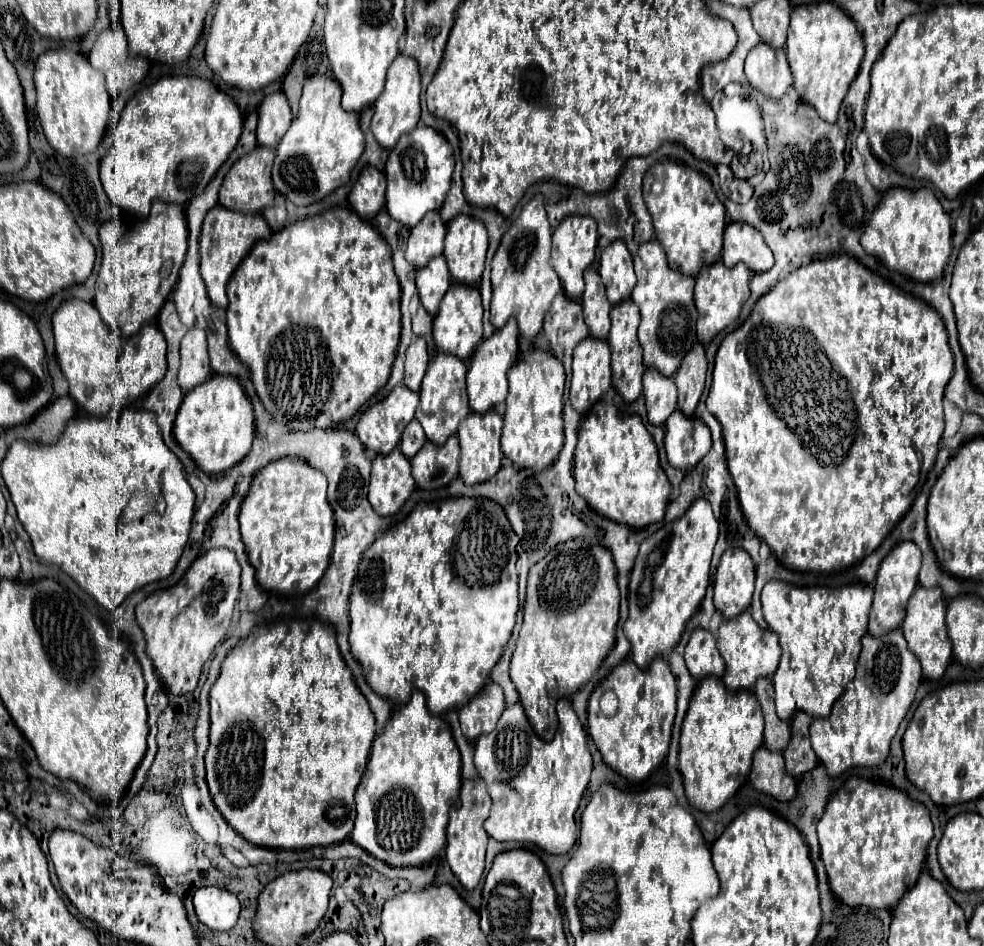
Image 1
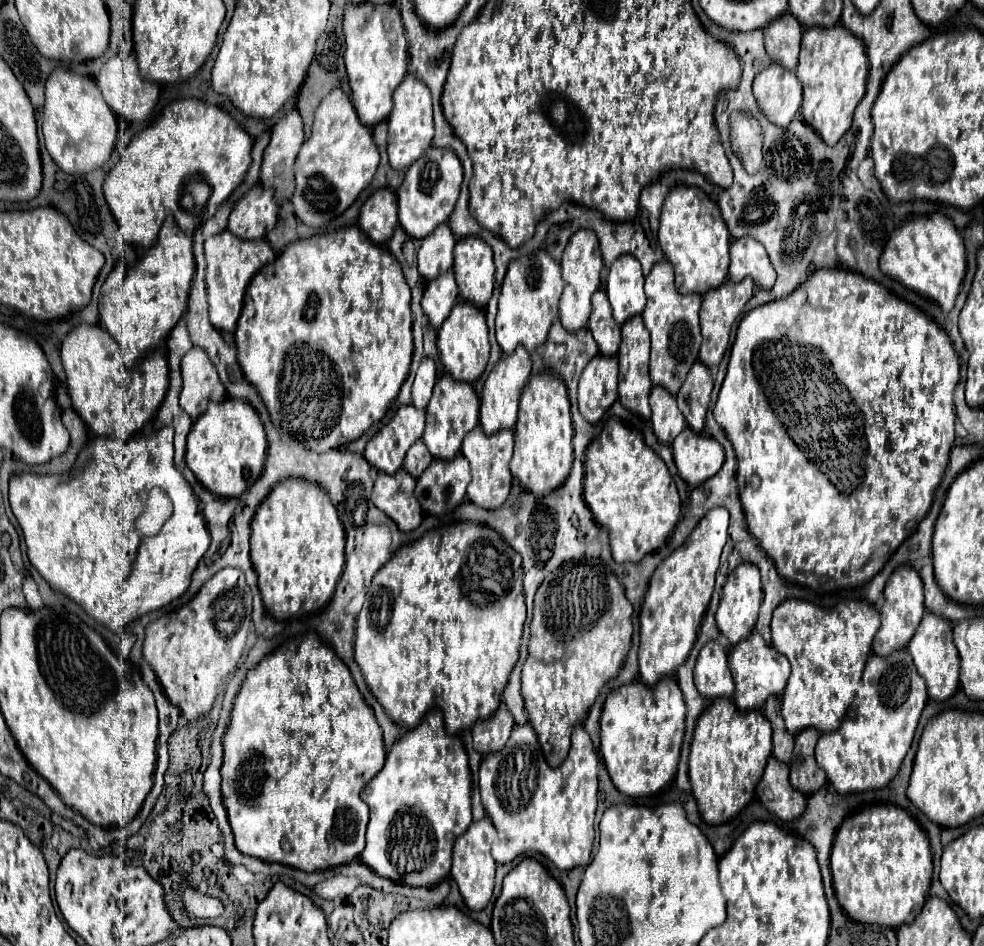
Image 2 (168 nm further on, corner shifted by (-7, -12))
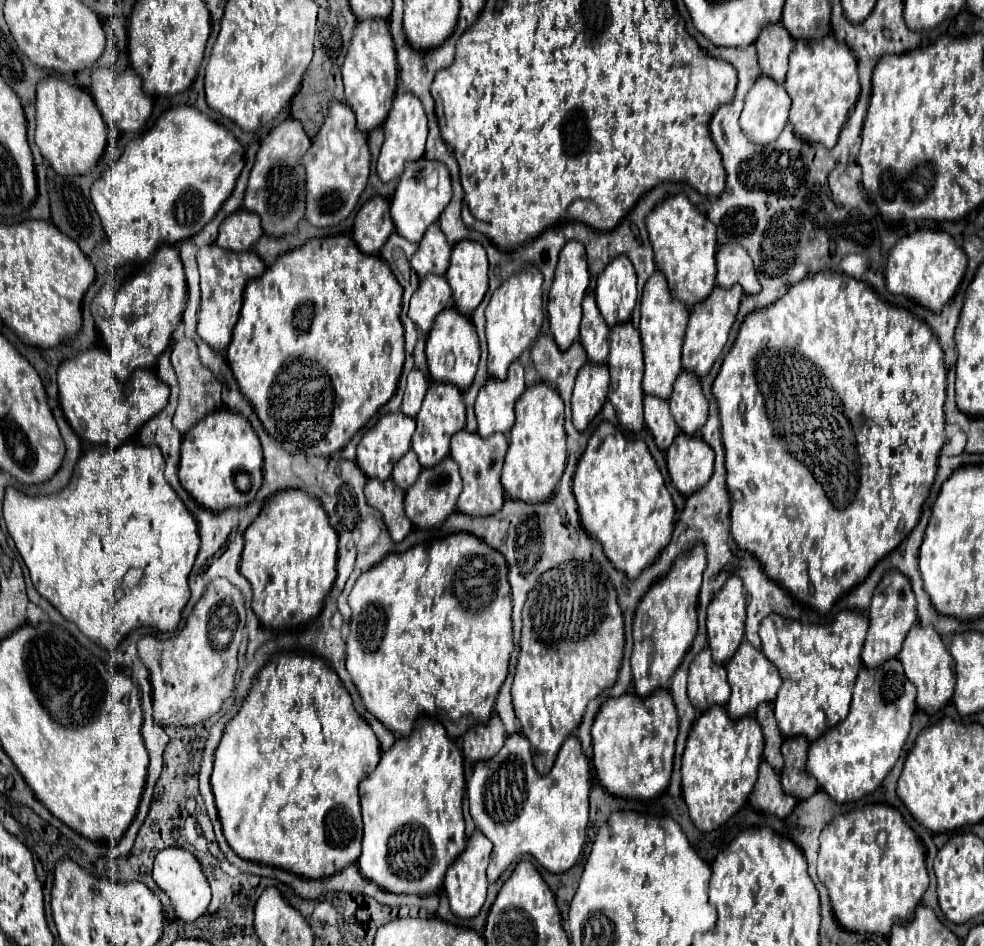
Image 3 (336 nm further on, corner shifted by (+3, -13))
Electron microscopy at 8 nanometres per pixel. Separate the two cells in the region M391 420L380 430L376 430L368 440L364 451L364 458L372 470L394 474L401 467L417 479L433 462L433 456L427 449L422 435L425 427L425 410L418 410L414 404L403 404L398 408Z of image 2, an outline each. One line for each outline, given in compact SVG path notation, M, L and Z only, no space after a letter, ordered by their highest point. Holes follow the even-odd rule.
M405 403L395 413L385 426L373 433L365 447L363 456L376 472L394 474L400 470L406 453L423 435L425 410Z
M420 437L406 453L403 469L405 469L408 474L412 475L413 478L417 479L432 462L433 456L427 449L423 438Z

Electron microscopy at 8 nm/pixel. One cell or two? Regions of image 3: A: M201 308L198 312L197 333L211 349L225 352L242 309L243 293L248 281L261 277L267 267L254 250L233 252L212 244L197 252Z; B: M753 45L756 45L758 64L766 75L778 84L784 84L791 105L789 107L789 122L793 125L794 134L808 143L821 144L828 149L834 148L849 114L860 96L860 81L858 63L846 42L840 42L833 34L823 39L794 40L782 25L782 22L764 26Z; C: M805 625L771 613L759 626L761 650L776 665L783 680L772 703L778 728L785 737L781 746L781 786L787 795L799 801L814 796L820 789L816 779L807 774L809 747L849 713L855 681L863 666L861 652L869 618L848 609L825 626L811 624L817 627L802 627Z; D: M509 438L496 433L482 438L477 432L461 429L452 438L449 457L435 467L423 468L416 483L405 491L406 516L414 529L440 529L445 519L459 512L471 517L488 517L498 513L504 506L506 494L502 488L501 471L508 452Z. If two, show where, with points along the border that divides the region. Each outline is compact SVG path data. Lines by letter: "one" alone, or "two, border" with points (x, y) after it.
A: one
B: two, border (795, 40), (792, 50), (788, 55), (788, 67), (783, 80), (784, 83)
C: two, border (785, 738), (801, 734), (810, 743)
D: two, border (449, 457), (456, 463), (462, 482), (461, 490), (456, 499), (457, 511)

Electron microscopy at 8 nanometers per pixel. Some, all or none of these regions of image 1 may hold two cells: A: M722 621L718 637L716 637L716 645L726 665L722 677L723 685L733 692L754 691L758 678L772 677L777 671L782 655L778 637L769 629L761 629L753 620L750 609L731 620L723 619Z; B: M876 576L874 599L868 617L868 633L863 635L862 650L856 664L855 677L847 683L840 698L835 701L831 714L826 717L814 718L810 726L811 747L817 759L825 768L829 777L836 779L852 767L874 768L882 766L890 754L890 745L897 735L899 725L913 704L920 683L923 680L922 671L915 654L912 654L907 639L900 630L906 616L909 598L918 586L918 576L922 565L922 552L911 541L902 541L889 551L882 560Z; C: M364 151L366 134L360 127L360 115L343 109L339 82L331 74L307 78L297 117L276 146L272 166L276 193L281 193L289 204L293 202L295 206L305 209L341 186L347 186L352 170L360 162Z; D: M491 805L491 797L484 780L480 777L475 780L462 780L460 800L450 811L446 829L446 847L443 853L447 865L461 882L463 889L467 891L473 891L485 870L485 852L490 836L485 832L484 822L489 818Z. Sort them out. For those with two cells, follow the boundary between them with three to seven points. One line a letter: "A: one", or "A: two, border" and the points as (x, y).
A: one
B: two, border (899, 628), (891, 629), (878, 637), (868, 633)
C: one
D: one

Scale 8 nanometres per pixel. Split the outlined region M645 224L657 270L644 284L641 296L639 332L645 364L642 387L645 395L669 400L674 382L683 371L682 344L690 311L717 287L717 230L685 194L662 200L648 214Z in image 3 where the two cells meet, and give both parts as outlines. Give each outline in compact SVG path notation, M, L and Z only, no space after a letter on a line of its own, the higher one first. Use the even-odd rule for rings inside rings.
M685 194L669 196L648 214L645 221L657 270L666 278L673 299L691 311L717 287L717 230L712 220L688 200Z
M656 270L654 275L648 278L644 284L641 298L640 312L642 316L639 332L645 364L642 387L645 395L655 395L660 399L669 400L674 382L678 374L683 371L681 363L682 344L689 323L690 311L684 303L673 299L666 278L660 270Z

